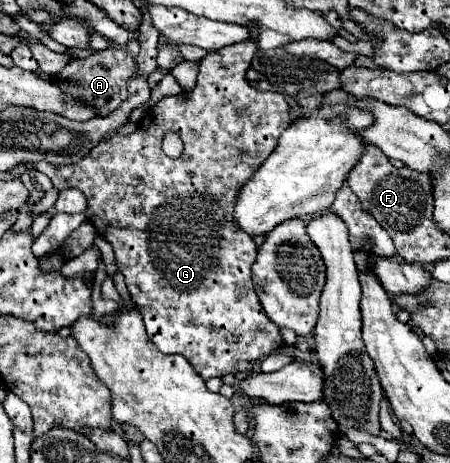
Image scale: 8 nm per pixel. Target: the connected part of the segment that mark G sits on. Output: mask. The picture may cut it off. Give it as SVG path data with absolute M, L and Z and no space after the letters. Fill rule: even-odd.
M248 25L246 27L250 33L250 39L234 43L234 45L226 45L216 53L208 53L198 69L198 83L194 89L190 91L182 91L180 95L174 97L162 97L150 111L144 113L144 117L140 119L140 125L134 133L130 135L114 135L108 141L98 143L86 157L82 157L78 163L70 163L70 165L50 165L46 161L38 161L34 163L34 167L42 173L46 173L56 189L68 189L68 187L76 187L80 191L84 191L84 195L88 197L88 209L86 209L86 217L90 223L94 223L94 227L98 229L98 233L108 239L114 247L116 253L116 265L118 269L124 273L126 279L126 287L128 293L132 297L132 301L140 307L142 317L144 317L144 325L148 331L148 337L152 339L152 343L156 347L160 347L162 353L180 353L188 359L188 363L194 367L194 371L202 377L202 379L210 379L210 377L224 377L228 373L236 375L238 369L236 365L240 361L260 361L264 357L268 357L270 353L278 351L280 345L284 343L280 327L276 323L270 323L268 315L262 311L260 299L254 291L254 279L252 279L252 265L256 261L256 241L252 239L252 235L248 235L246 231L240 229L240 225L234 221L234 203L236 197L240 193L240 189L252 179L252 175L256 173L256 169L268 159L268 155L274 151L274 147L278 145L278 137L280 133L292 123L290 117L290 105L286 103L286 99L282 97L282 93L276 91L258 91L254 89L248 81L246 81L246 71L250 67L250 61L258 49L258 27ZM166 131L174 131L182 137L184 141L184 153L170 161L170 157L166 157L166 153L162 151L162 139L166 135Z

